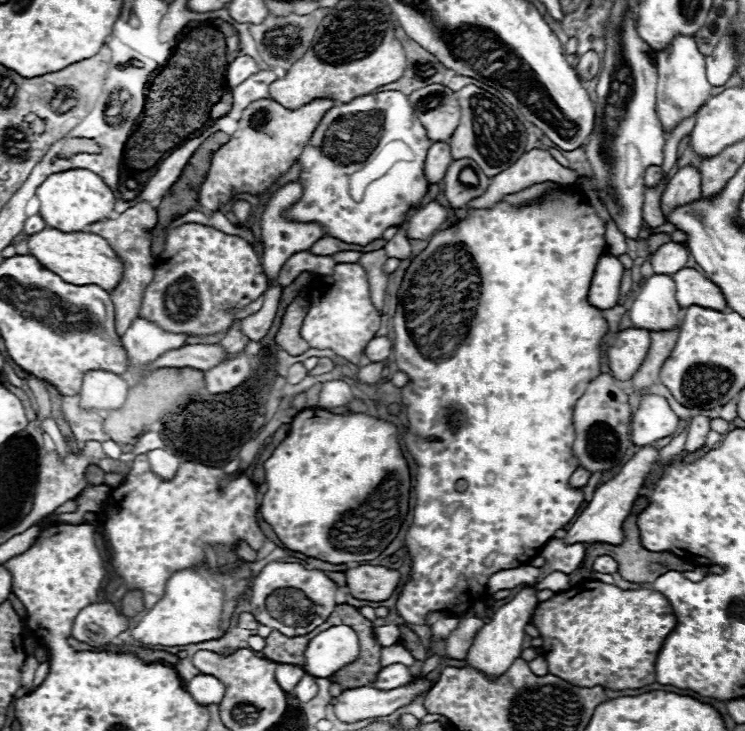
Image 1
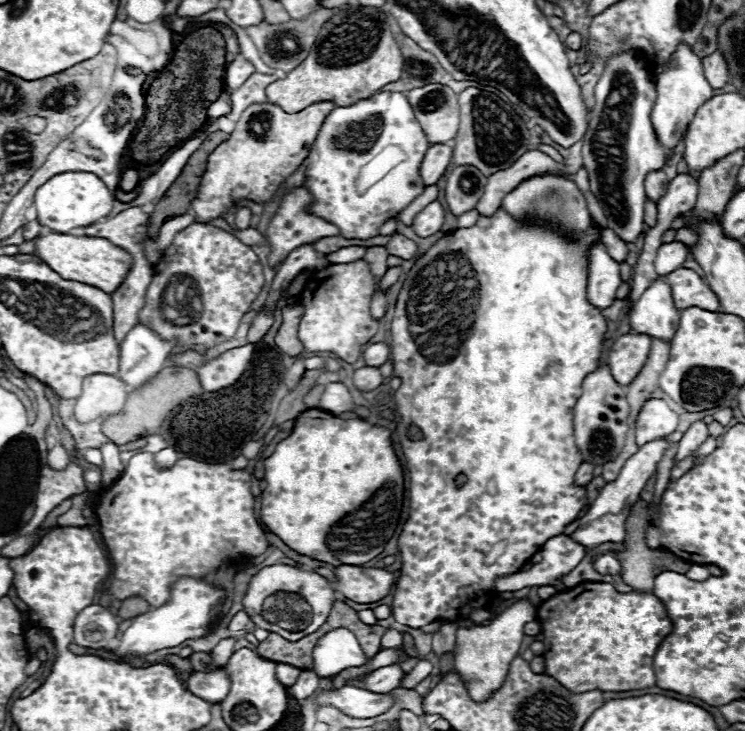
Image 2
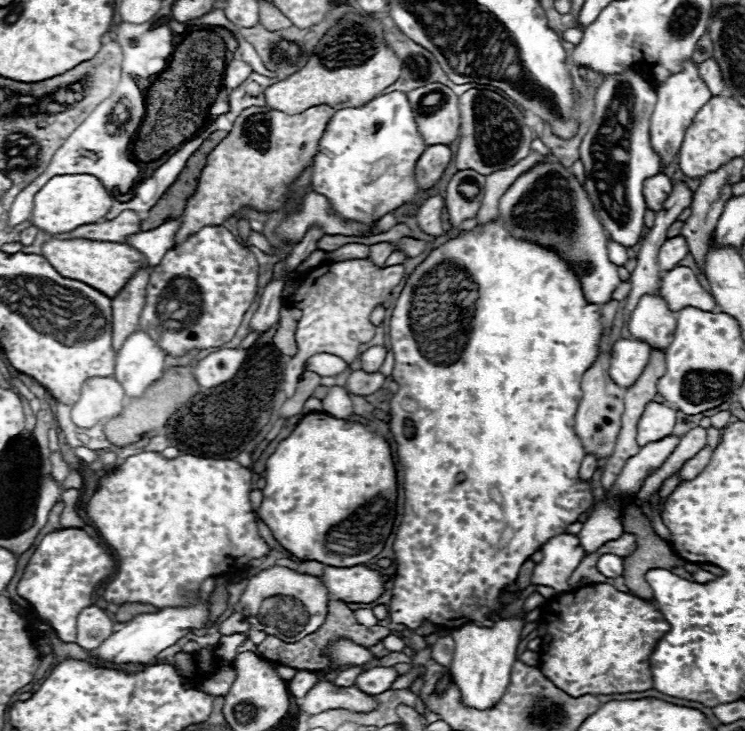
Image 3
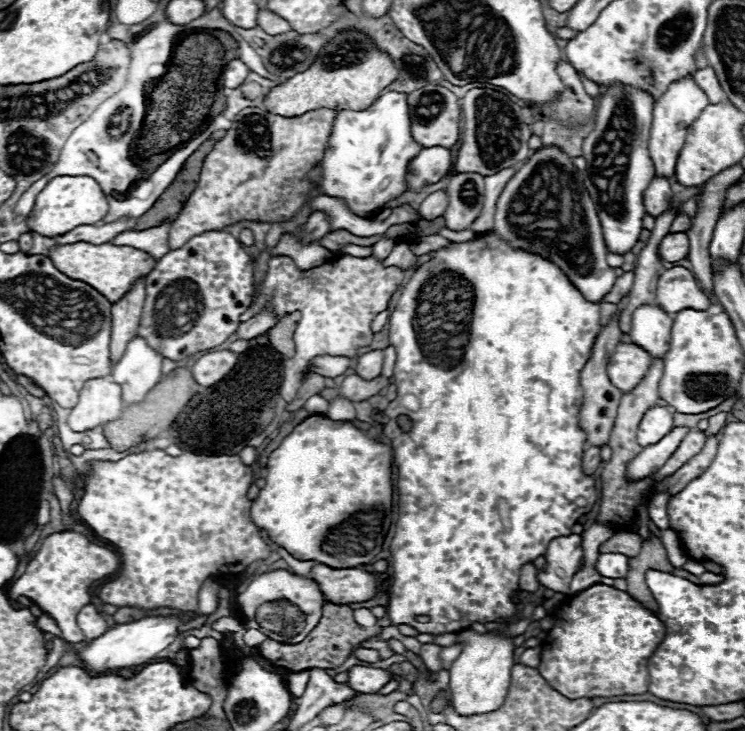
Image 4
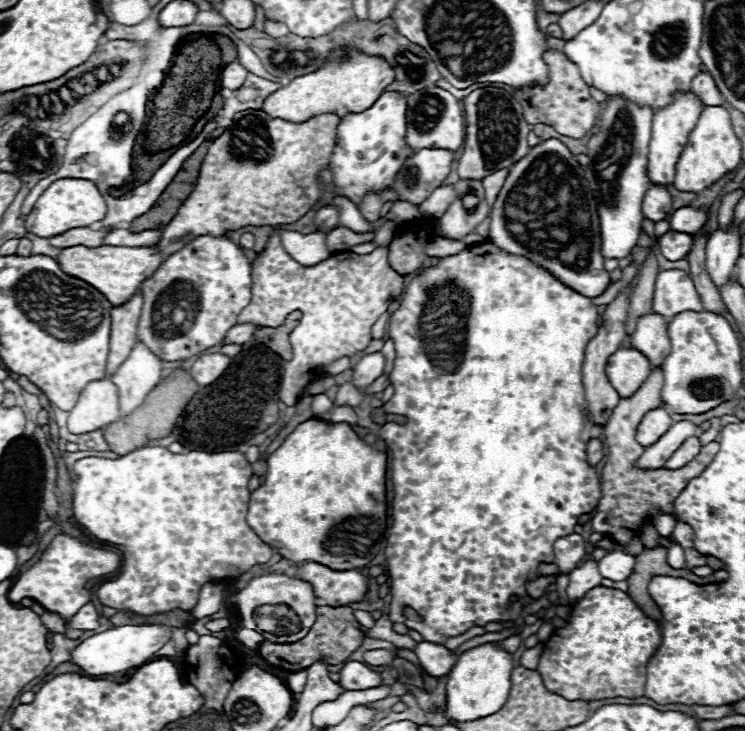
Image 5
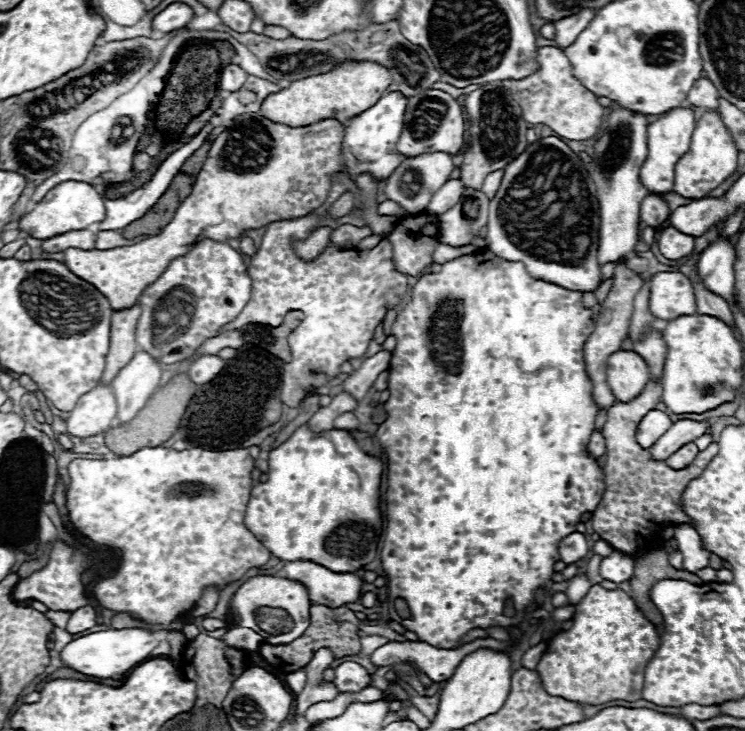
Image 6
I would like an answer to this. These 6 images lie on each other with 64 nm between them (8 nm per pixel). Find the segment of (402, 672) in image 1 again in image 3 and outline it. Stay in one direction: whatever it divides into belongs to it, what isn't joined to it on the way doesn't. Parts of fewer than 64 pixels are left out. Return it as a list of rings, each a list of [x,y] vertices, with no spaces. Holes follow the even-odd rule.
[[[378,666],[378,668],[370,668],[366,672],[362,672],[354,686],[362,692],[370,692],[370,694],[382,694],[390,688],[390,684],[398,678],[396,670],[394,668],[384,668],[384,666]]]

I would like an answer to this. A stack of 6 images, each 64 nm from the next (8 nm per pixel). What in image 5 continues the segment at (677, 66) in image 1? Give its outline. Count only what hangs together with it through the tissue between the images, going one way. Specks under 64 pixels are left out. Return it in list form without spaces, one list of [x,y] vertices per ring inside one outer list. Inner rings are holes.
[[[692,92],[678,94],[674,102],[654,114],[652,120],[652,138],[650,138],[650,156],[648,156],[648,166],[646,166],[646,176],[650,176],[650,184],[656,186],[670,186],[674,182],[674,166],[680,158],[680,154],[686,148],[686,140],[702,112],[702,102],[694,98]]]

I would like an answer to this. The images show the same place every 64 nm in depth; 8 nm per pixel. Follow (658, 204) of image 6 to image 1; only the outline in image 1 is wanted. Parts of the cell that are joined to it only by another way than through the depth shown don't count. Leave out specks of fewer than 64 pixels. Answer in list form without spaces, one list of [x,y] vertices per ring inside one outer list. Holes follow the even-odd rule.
[[[650,166],[644,174],[644,182],[646,182],[646,188],[654,188],[660,184],[660,180],[664,178],[664,172],[660,166]]]

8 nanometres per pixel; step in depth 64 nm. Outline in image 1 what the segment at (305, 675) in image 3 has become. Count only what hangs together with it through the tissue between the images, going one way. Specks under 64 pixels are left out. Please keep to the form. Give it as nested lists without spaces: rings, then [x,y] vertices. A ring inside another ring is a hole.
[[[306,674],[306,676],[298,682],[298,686],[294,688],[294,696],[296,696],[300,702],[308,702],[310,698],[316,696],[316,692],[318,692],[318,686],[316,686],[316,682],[314,682],[314,678],[312,678],[310,674]]]

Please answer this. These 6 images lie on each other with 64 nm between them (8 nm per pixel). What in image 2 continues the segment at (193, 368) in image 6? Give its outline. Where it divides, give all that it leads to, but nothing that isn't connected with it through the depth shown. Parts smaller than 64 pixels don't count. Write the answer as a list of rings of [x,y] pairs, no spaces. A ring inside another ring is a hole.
[[[246,344],[234,350],[226,350],[220,356],[198,366],[196,372],[198,380],[202,380],[202,388],[206,392],[216,392],[220,388],[234,384],[248,368],[252,354],[254,354],[254,344]]]

